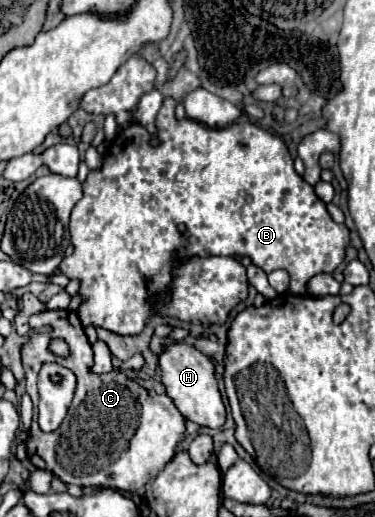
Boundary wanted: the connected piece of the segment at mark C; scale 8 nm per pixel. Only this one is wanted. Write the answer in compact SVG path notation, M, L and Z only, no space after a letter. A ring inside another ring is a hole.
M45 310L33 314L29 318L29 324L33 328L51 326L51 332L37 332L35 336L29 336L21 346L21 358L27 376L27 394L30 395L34 407L31 432L25 442L31 464L35 468L53 472L65 484L75 484L81 488L95 486L121 492L137 492L145 484L153 482L155 476L163 470L163 466L173 458L175 448L181 442L185 430L185 418L177 412L175 404L165 394L149 392L117 370L111 370L109 374L89 374L89 368L93 364L93 350L75 312ZM51 338L63 338L69 344L71 356L67 360L57 358L47 350ZM45 362L57 362L73 370L73 374L77 376L77 390L69 408L69 420L65 420L55 432L49 434L39 428L37 410L37 374ZM113 420L129 420L137 422L137 426L117 426L117 430L111 432ZM97 434L101 434L101 438L97 438Z

